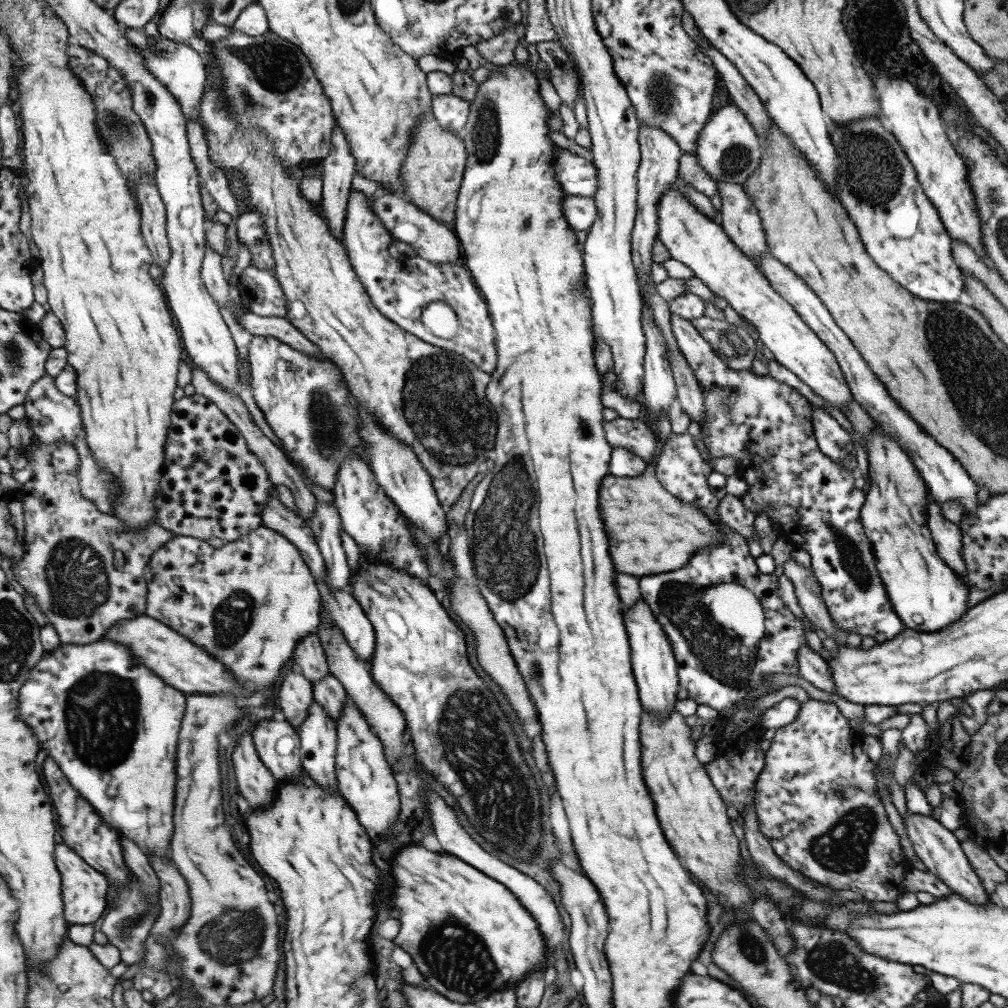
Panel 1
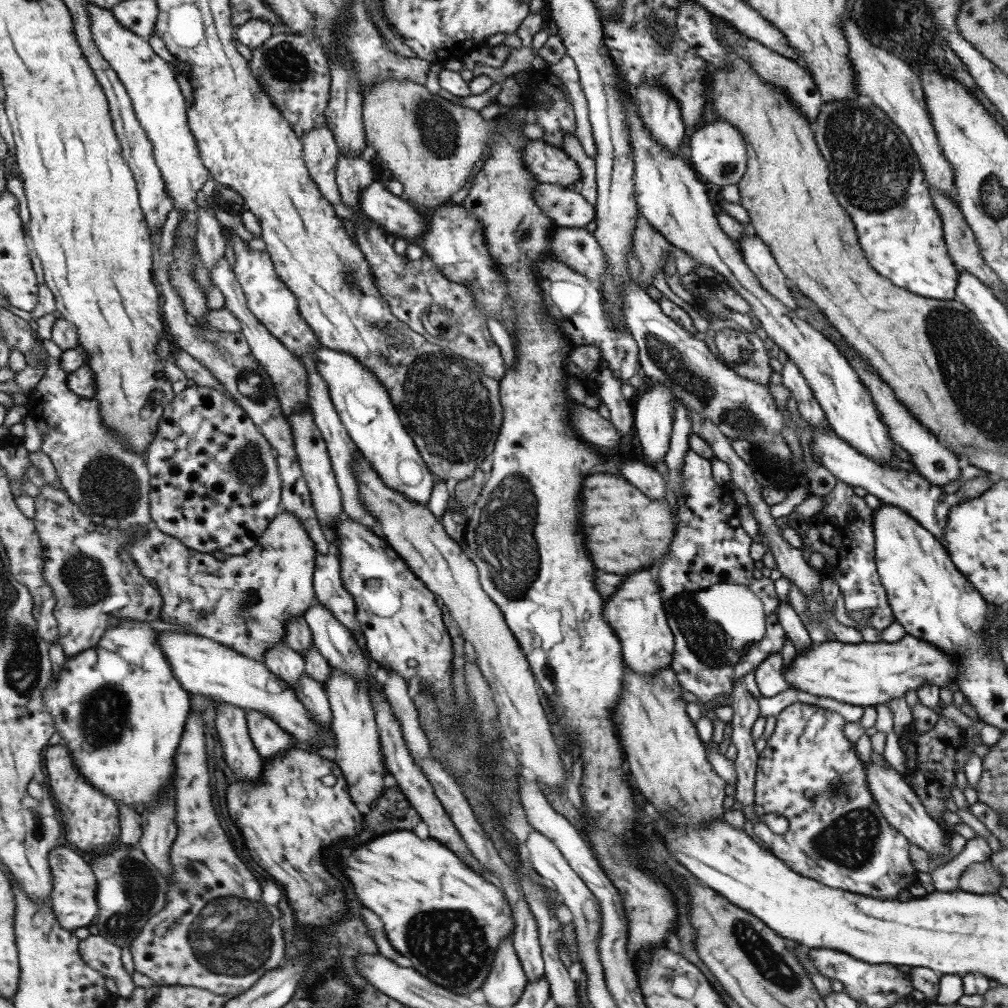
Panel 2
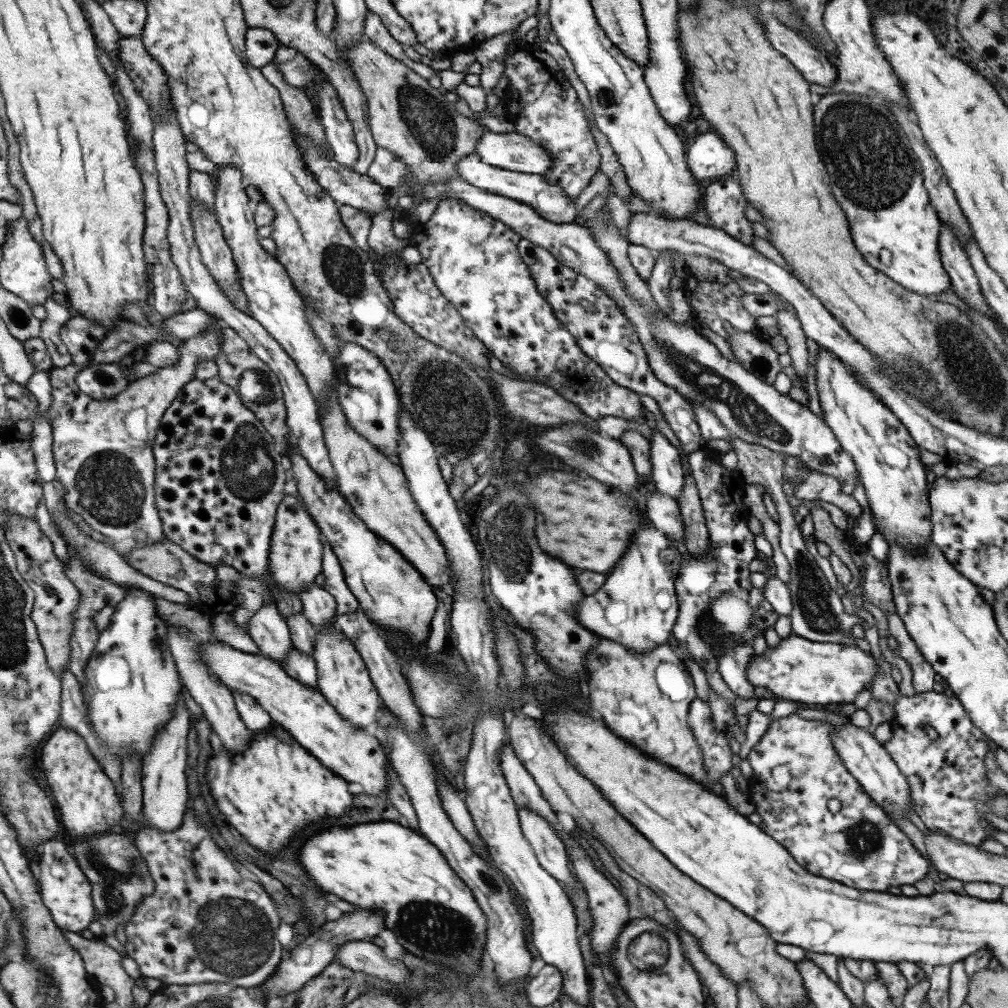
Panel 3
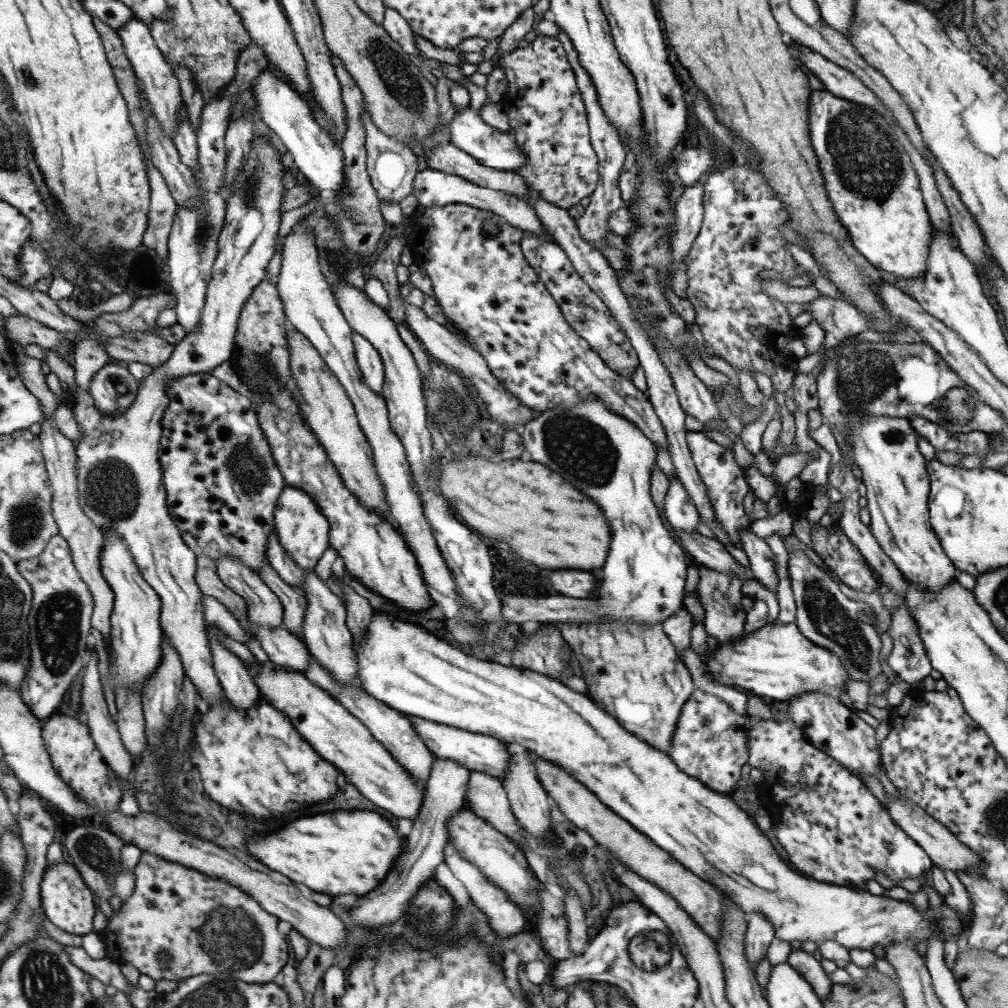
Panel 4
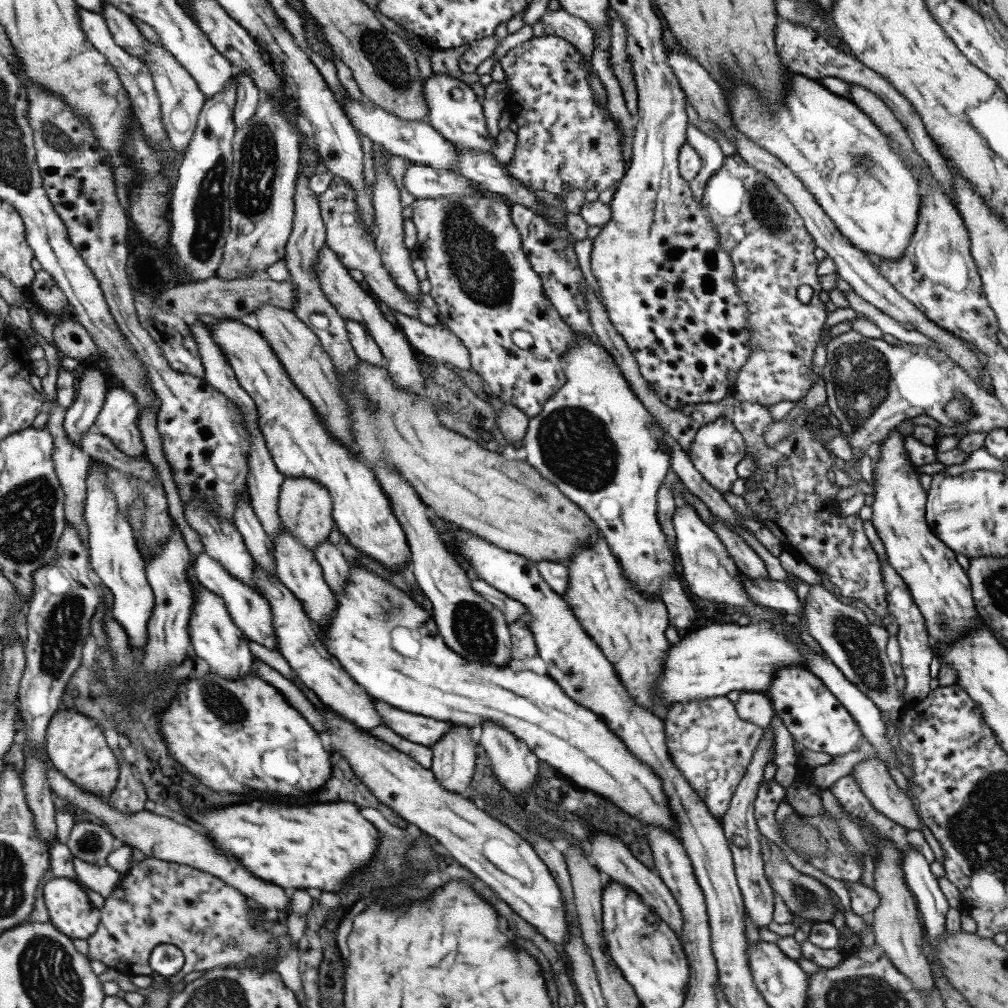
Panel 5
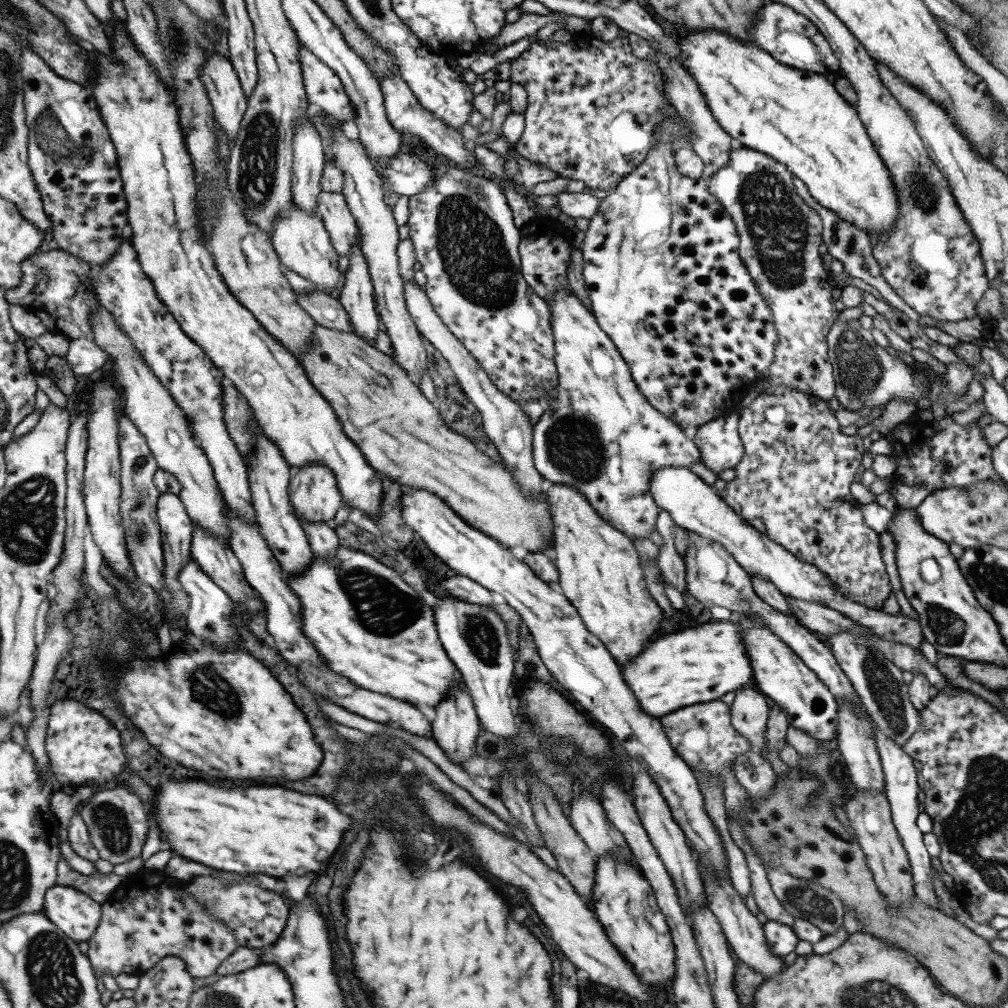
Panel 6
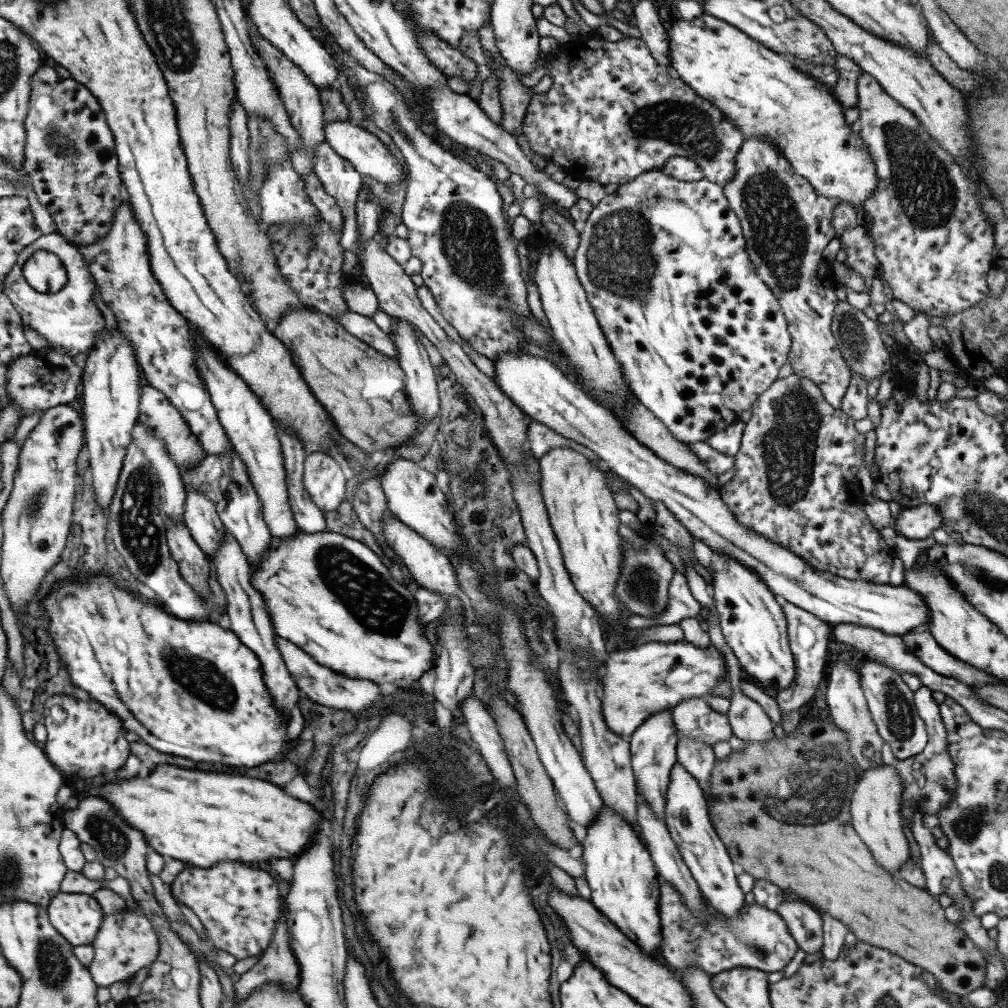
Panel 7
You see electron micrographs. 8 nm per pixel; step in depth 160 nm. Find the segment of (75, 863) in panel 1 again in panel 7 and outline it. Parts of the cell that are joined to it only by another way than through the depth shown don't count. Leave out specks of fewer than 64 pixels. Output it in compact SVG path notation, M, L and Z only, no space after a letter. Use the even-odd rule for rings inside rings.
M59 891L46 908L53 928L71 946L91 944L103 915L91 895Z

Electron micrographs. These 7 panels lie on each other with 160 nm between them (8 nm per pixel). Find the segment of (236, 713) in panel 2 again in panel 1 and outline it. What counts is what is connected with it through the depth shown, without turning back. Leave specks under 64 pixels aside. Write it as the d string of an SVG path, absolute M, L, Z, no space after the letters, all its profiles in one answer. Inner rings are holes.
M242 733L239 737L234 739L235 744L233 747L233 753L231 754L231 761L233 771L235 774L235 790L238 791L250 809L267 809L273 801L273 795L275 795L277 783L271 774L263 767L263 764L258 760L255 753L251 736L248 733Z

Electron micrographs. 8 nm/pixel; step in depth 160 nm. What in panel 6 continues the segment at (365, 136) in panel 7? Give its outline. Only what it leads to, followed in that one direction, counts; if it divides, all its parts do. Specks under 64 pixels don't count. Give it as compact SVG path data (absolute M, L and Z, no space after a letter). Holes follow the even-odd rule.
M364 150L364 153L368 156L379 178L385 177L390 184L391 190L401 197L416 195L431 182L432 170L428 167L425 160L419 159L417 156L409 155L405 151L400 151L390 156L388 162L379 162L376 160L376 156L372 156L371 153L366 152L366 150Z

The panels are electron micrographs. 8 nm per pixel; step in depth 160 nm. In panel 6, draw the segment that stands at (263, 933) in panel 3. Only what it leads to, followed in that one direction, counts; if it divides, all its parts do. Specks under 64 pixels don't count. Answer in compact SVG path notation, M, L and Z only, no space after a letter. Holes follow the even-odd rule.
M143 867L125 878L121 890L109 894L108 898L100 903L100 919L98 925L95 927L94 933L89 937L89 940L86 940L86 942L88 944L88 949L84 955L89 959L90 965L93 967L97 979L104 974L108 974L114 978L115 975L120 975L121 973L139 977L146 970L149 970L149 968L153 968L154 964L157 964L160 958L169 954L172 954L183 961L185 970L192 976L192 978L205 978L206 976L213 974L215 968L217 968L217 966L219 966L219 964L221 964L229 954L233 954L233 951L237 950L238 947L237 941L234 939L230 928L227 928L221 922L217 922L210 915L210 912L206 911L205 907L202 907L201 903L198 903L193 897L190 897L184 884L181 884L177 880L173 880L173 878L169 878L169 876L164 872L157 874L157 872L149 872L149 870L146 870Z

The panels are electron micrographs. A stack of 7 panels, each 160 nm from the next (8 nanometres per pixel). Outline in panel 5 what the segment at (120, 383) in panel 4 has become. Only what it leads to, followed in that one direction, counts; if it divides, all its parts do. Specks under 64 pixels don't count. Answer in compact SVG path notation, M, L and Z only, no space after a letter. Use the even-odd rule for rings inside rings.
M109 380L107 383L107 390L105 400L100 411L94 420L96 430L104 434L112 443L130 459L139 461L145 460L145 449L141 443L139 430L137 429L138 420L138 405L135 400L127 394L125 388L121 388L119 383Z

